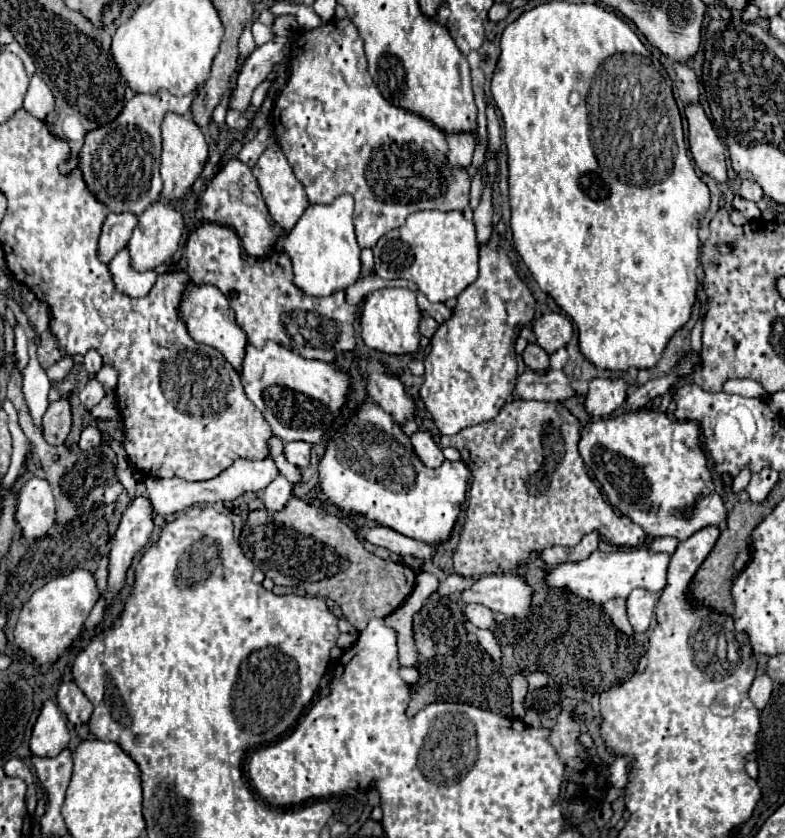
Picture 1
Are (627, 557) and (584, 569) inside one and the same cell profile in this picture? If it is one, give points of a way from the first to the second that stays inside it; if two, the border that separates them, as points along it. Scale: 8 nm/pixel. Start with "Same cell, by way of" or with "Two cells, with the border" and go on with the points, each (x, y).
Same cell, by way of (605, 573)

